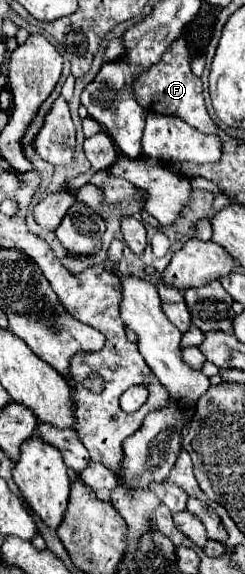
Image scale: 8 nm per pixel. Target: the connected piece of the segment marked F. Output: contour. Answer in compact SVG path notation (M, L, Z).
M179 37L177 43L171 45L171 49L165 53L165 57L161 57L161 61L157 65L151 65L151 69L147 69L139 81L133 85L135 93L137 93L137 101L141 103L143 109L147 111L155 111L161 115L175 115L181 117L183 121L187 121L191 127L199 129L205 135L219 135L219 127L211 121L205 103L203 103L203 89L201 89L201 79L193 77L191 67L189 67L189 51L185 47L185 39Z

